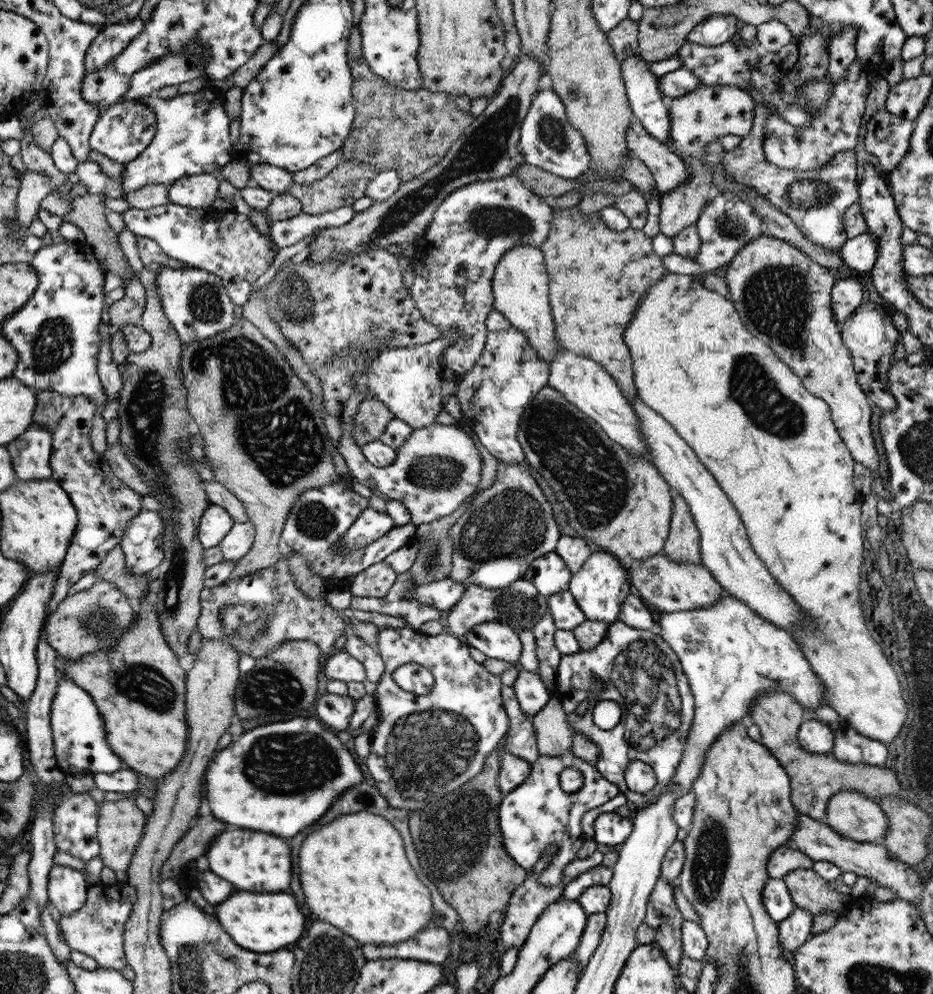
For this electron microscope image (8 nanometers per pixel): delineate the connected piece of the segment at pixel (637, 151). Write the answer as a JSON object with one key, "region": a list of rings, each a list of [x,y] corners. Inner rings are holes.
{"region":[[[635,117],[630,120],[630,128],[626,130],[626,145],[630,154],[640,158],[648,167],[661,194],[688,182],[688,167],[682,157],[662,141],[650,136]]]}

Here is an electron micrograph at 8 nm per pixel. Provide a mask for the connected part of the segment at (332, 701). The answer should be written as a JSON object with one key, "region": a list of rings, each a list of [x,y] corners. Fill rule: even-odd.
{"region":[[[323,693],[318,697],[316,714],[320,721],[327,724],[341,734],[344,734],[350,726],[356,701],[350,695],[338,695],[336,693]]]}

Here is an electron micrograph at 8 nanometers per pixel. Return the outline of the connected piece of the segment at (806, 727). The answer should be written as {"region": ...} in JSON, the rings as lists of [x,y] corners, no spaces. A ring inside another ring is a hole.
{"region":[[[806,719],[797,735],[802,748],[810,753],[830,754],[833,750],[835,731],[822,720]]]}

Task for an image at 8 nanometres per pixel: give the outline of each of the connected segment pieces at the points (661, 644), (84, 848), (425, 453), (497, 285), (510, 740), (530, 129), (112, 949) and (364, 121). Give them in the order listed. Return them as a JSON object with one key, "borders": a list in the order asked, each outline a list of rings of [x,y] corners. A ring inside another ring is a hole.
{"borders":[[[[618,620],[610,623],[607,635],[594,648],[561,656],[555,694],[566,712],[571,730],[582,731],[600,747],[595,767],[608,782],[619,788],[628,803],[639,809],[658,798],[680,763],[694,719],[694,696],[678,656],[655,629],[638,630]],[[596,679],[604,683],[604,690],[596,701],[590,700],[584,715],[577,715],[579,704],[588,698],[588,691]],[[600,701],[613,701],[622,710],[620,722],[610,730],[602,730],[594,724],[593,709]],[[634,760],[649,764],[656,774],[656,785],[646,793],[634,792],[626,784],[624,771]]],[[[87,792],[74,793],[70,798],[62,800],[53,812],[53,833],[57,843],[57,850],[68,852],[74,858],[80,858],[84,862],[98,857],[101,853],[100,835],[97,834],[98,821],[100,820],[100,804]]],[[[353,418],[348,423],[342,423],[343,436],[339,445],[340,455],[346,460],[349,469],[349,478],[364,485],[368,479],[376,483],[377,494],[386,500],[400,501],[410,512],[411,523],[416,526],[429,523],[443,516],[452,514],[469,497],[472,497],[479,489],[482,481],[482,458],[474,440],[470,437],[470,426],[459,420],[452,426],[432,423],[431,426],[422,429],[414,429],[403,446],[397,449],[397,458],[391,466],[377,468],[367,462],[361,448],[357,446],[353,438]]],[[[530,244],[510,248],[496,264],[492,290],[493,308],[508,318],[512,326],[524,332],[526,340],[536,350],[540,360],[552,362],[559,350],[564,348],[556,341],[556,327],[549,303],[549,276],[541,248]]],[[[503,684],[500,692],[503,706],[510,719],[510,728],[503,741],[503,751],[510,751],[510,753],[526,759],[532,765],[539,757],[534,725],[532,725],[530,716],[522,711],[512,687]]],[[[553,90],[537,92],[522,123],[519,151],[526,163],[568,178],[570,181],[582,176],[591,168],[591,156],[582,134],[570,124],[561,98]]],[[[99,883],[89,886],[85,906],[71,916],[62,915],[59,925],[62,940],[72,951],[91,956],[99,968],[121,971],[122,966],[126,966],[124,927],[135,902],[137,902],[136,887],[132,885]]],[[[355,26],[348,40],[348,64],[352,70],[353,84],[352,96],[356,102],[356,119],[354,119],[354,133],[351,134],[350,142],[343,146],[345,158],[356,159],[376,165],[378,172],[396,169],[402,182],[410,181],[424,173],[426,169],[442,161],[450,146],[474,120],[470,111],[460,111],[456,106],[455,96],[447,92],[432,92],[427,89],[418,91],[406,91],[379,78],[364,57],[364,47],[361,42],[361,30]]]]}

